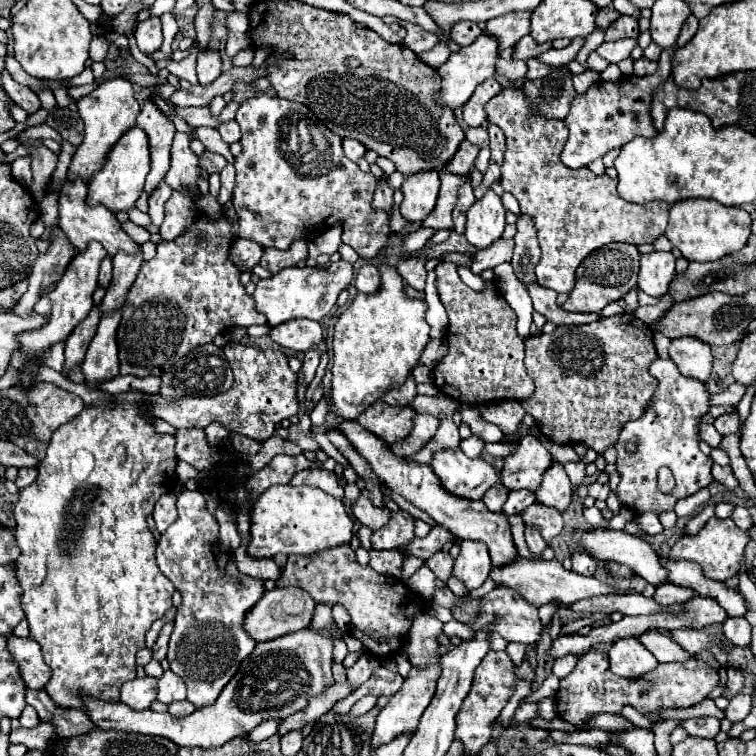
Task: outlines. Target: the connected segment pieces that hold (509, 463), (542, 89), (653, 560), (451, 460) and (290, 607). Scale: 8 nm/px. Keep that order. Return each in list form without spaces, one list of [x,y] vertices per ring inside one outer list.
[[[525,436],[519,440],[519,448],[513,456],[505,458],[501,480],[509,490],[531,490],[537,492],[541,486],[543,474],[551,468],[553,456],[541,446],[541,442],[533,436]]]
[[[567,66],[555,68],[549,76],[539,80],[529,80],[523,86],[533,108],[547,118],[563,120],[575,98],[575,88],[571,82],[571,72]]]
[[[599,528],[593,532],[575,532],[571,540],[583,540],[583,550],[591,556],[625,564],[653,586],[665,582],[665,570],[661,570],[661,564],[657,562],[657,552],[633,534]]]
[[[461,448],[437,450],[429,462],[439,484],[459,498],[481,500],[485,490],[497,482],[495,468],[483,458],[467,458]]]
[[[275,588],[271,592],[265,592],[263,598],[257,602],[257,606],[253,610],[249,610],[249,614],[245,616],[245,630],[257,642],[275,640],[285,634],[293,634],[303,628],[309,628],[309,624],[313,620],[313,610],[315,610],[315,602],[309,596],[309,592],[305,592],[301,588]]]

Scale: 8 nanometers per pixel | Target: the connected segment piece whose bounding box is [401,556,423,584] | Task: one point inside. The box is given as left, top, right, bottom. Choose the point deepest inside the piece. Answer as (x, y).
(410, 564)

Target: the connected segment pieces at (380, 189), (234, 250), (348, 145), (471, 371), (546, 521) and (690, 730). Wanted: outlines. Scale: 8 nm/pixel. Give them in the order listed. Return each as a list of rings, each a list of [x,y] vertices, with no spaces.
[[[381,178],[381,180],[377,182],[377,188],[375,188],[373,206],[391,212],[391,204],[393,204],[393,188],[389,186],[389,182],[387,182],[385,178]]]
[[[239,238],[231,246],[231,260],[233,264],[239,266],[239,270],[251,270],[255,264],[259,264],[261,256],[263,256],[263,248],[253,240]]]
[[[345,138],[343,140],[343,150],[345,150],[345,156],[353,162],[357,162],[363,154],[365,154],[365,146],[359,142],[359,140],[351,140],[351,138]]]
[[[441,262],[435,268],[435,274],[439,300],[449,316],[449,328],[445,334],[449,352],[433,368],[433,382],[439,394],[445,394],[461,404],[475,406],[497,400],[529,398],[535,386],[523,366],[523,340],[515,330],[517,316],[497,292],[495,284],[487,282],[483,292],[471,290],[461,282],[453,262]]]
[[[535,502],[533,506],[529,506],[523,514],[525,524],[533,524],[537,526],[537,530],[543,536],[545,542],[549,542],[551,538],[555,538],[561,530],[563,530],[563,520],[561,520],[561,512],[547,508],[545,504]]]
[[[691,718],[691,720],[685,720],[683,728],[687,730],[687,734],[697,736],[697,738],[715,738],[715,734],[719,732],[719,720],[715,720],[715,718]]]

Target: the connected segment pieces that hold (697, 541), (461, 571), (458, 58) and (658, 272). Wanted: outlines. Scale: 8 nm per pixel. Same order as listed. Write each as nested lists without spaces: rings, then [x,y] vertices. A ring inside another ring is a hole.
[[[711,518],[697,534],[683,534],[669,550],[671,558],[681,558],[681,560],[691,560],[697,562],[705,576],[711,580],[727,580],[731,576],[735,576],[739,572],[739,564],[741,558],[745,554],[745,546],[749,542],[749,534],[739,530],[735,526],[735,522],[731,518],[727,520],[719,520],[719,518]]]
[[[463,540],[461,552],[453,566],[453,574],[461,578],[461,582],[465,582],[469,590],[475,590],[485,582],[489,572],[491,572],[491,558],[485,542]]]
[[[483,32],[471,46],[465,46],[459,52],[453,52],[449,56],[449,60],[437,70],[441,74],[441,80],[443,80],[441,82],[443,88],[437,94],[437,102],[445,104],[445,106],[451,106],[451,108],[463,106],[471,98],[477,84],[481,84],[483,78],[491,78],[495,74],[495,64],[497,64],[497,58],[499,58],[497,48],[499,48],[497,38]]]
[[[651,252],[641,256],[637,288],[645,294],[659,298],[669,290],[669,282],[675,274],[675,256],[671,252]]]

